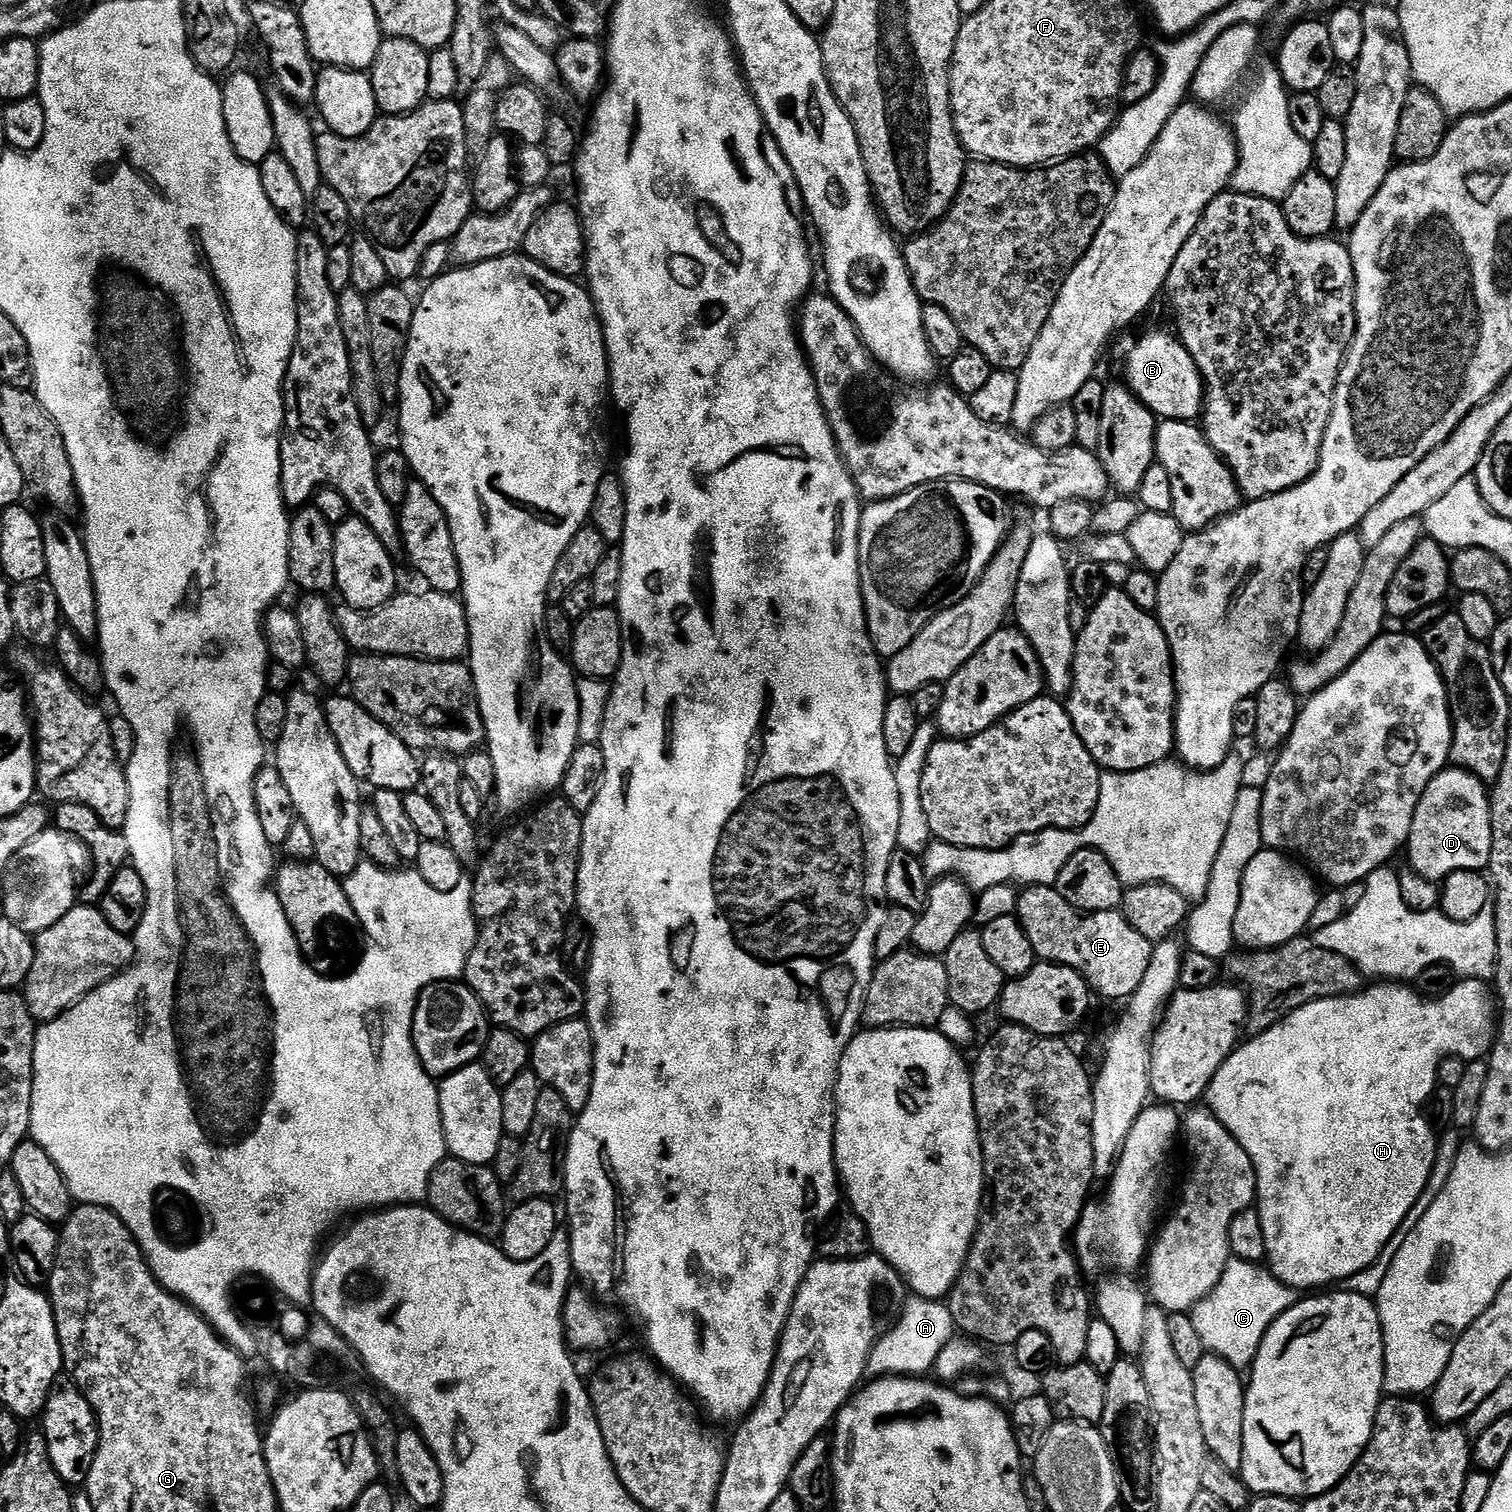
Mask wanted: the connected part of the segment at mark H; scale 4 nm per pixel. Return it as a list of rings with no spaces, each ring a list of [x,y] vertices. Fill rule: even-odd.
[[[1461,979],[1444,996],[1436,999],[1427,999],[1415,987],[1400,982],[1376,982],[1373,988],[1365,987],[1353,995],[1315,1000],[1294,1010],[1261,1036],[1245,1039],[1226,1058],[1210,1082],[1206,1107],[1214,1114],[1214,1118],[1218,1118],[1218,1122],[1222,1122],[1222,1126],[1226,1126],[1226,1130],[1230,1130],[1230,1134],[1234,1134],[1242,1150],[1250,1154],[1256,1171],[1255,1207],[1262,1218],[1262,1234],[1266,1234],[1266,1260],[1270,1271],[1282,1283],[1297,1290],[1324,1290],[1339,1285],[1375,1263],[1387,1243],[1394,1238],[1406,1214],[1426,1190],[1431,1171],[1434,1170],[1438,1136],[1436,1132],[1432,1133],[1432,1124],[1424,1117],[1420,1107],[1431,1098],[1432,1091],[1437,1091],[1440,1063],[1451,1056],[1467,1062],[1487,1057],[1494,1043],[1494,1021],[1497,1016],[1493,989],[1483,980]]]

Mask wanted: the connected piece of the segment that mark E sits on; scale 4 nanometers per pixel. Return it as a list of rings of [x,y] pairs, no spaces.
[[[1037,884],[1025,887],[1020,892],[1020,901],[1016,903],[1014,915],[1019,920],[1022,930],[1026,930],[1026,938],[1030,938],[1030,946],[1034,946],[1041,961],[1070,966],[1087,982],[1097,997],[1100,995],[1108,1000],[1127,1001],[1146,974],[1146,966],[1150,964],[1152,957],[1153,941],[1142,938],[1142,934],[1138,934],[1138,930],[1134,930],[1134,926],[1126,922],[1124,913],[1119,910],[1081,914],[1064,901],[1062,894],[1058,894],[1054,886]]]

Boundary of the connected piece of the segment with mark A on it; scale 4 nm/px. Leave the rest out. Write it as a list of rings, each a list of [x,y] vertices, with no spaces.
[[[911,1297],[905,1301],[896,1323],[876,1341],[867,1360],[865,1375],[872,1380],[882,1376],[916,1378],[927,1375],[935,1367],[938,1354],[953,1338],[952,1315],[945,1303]]]

